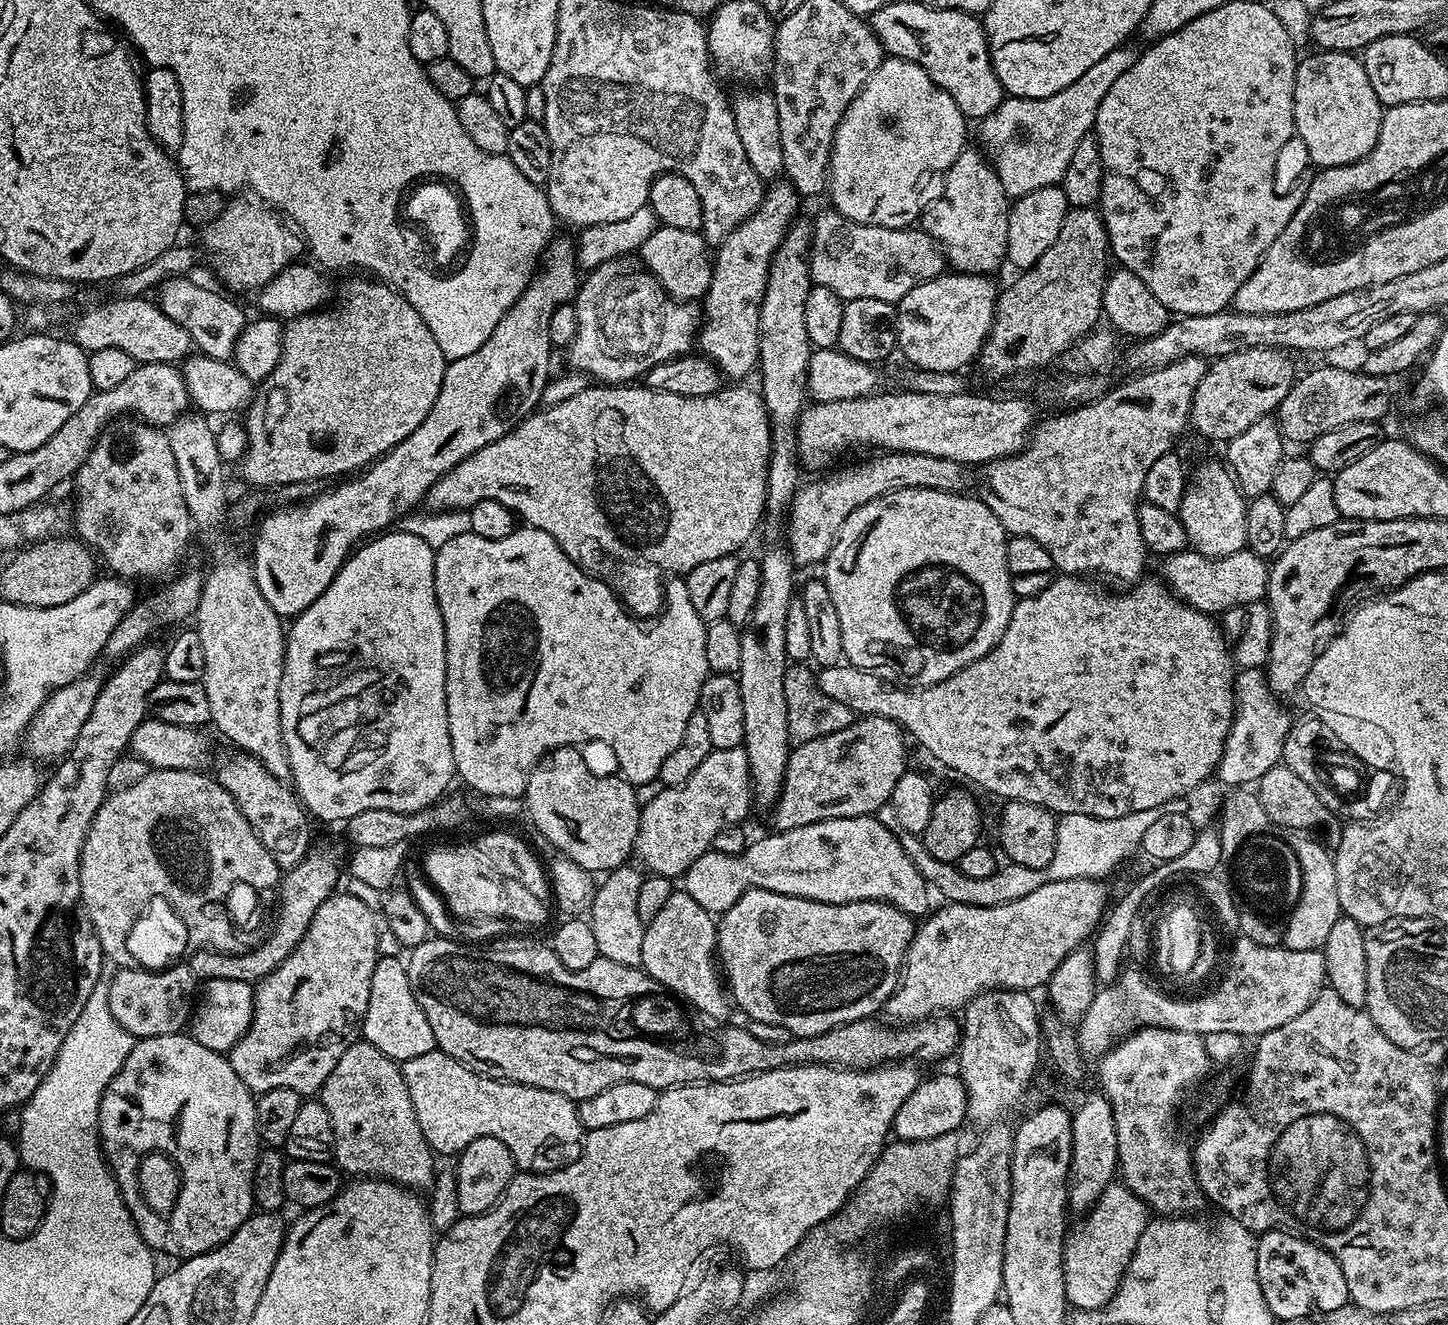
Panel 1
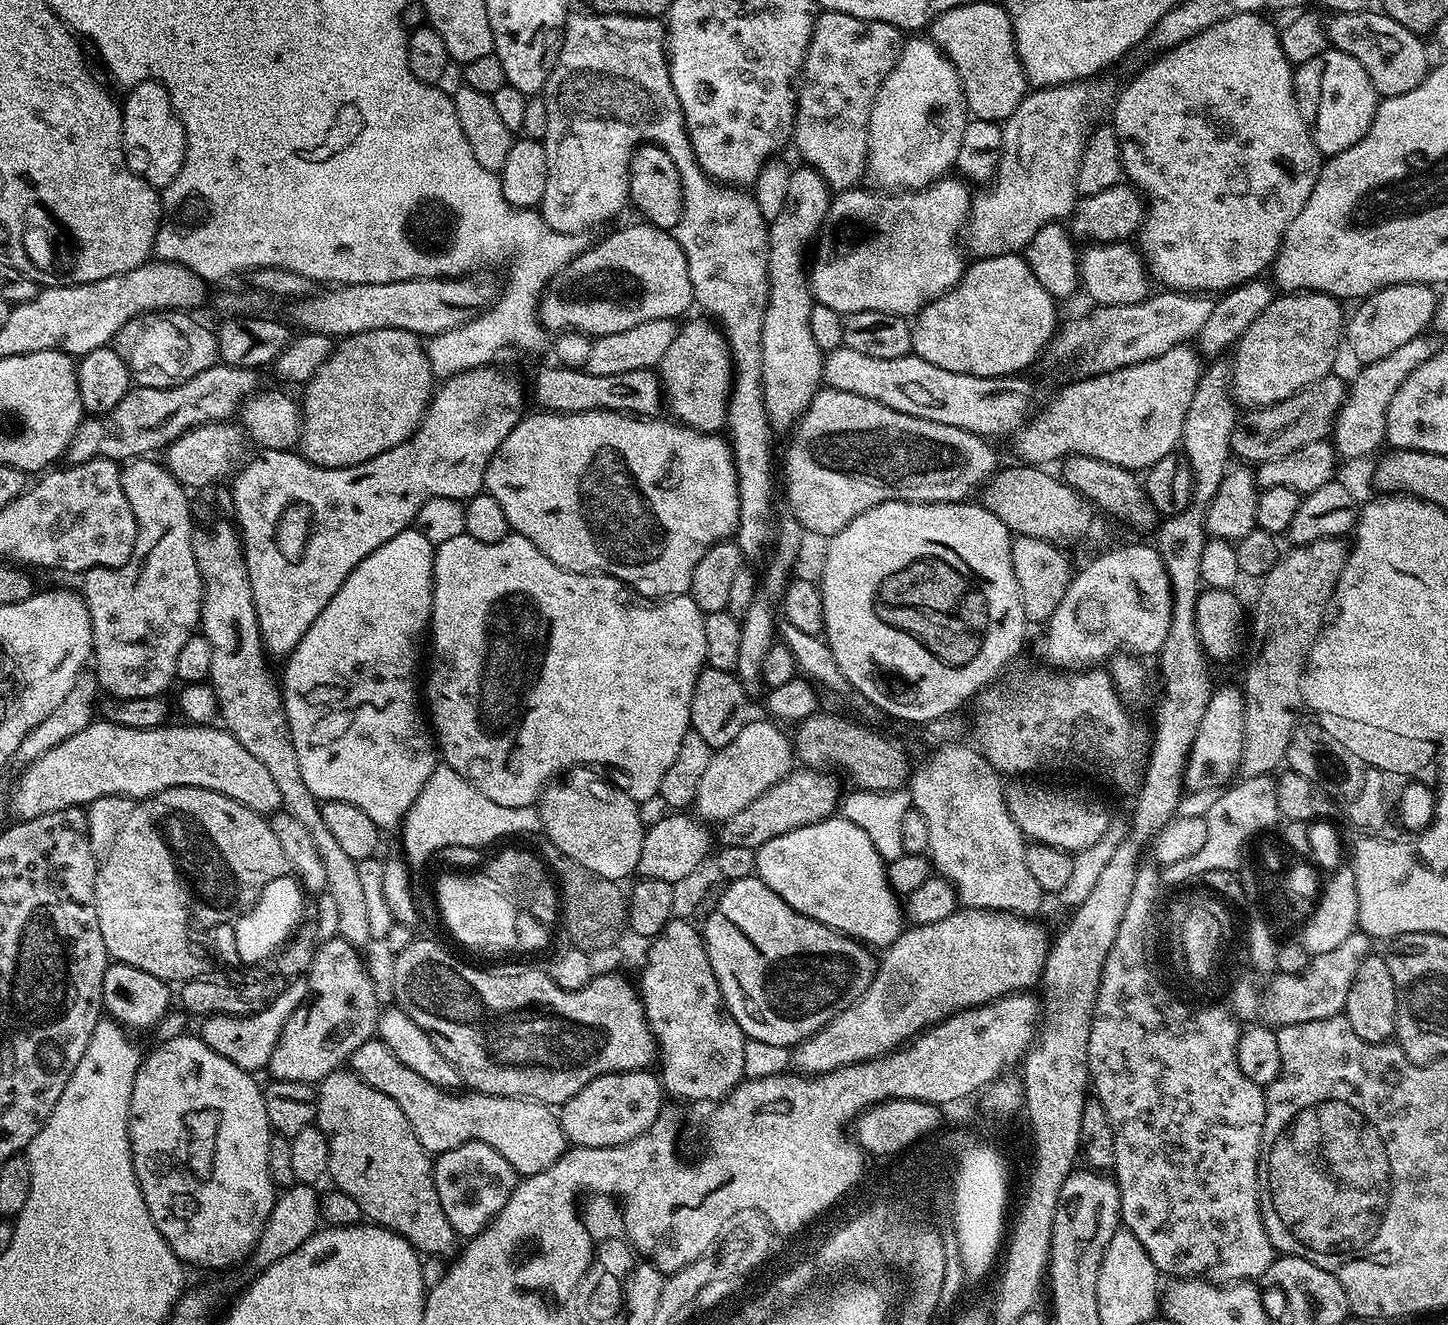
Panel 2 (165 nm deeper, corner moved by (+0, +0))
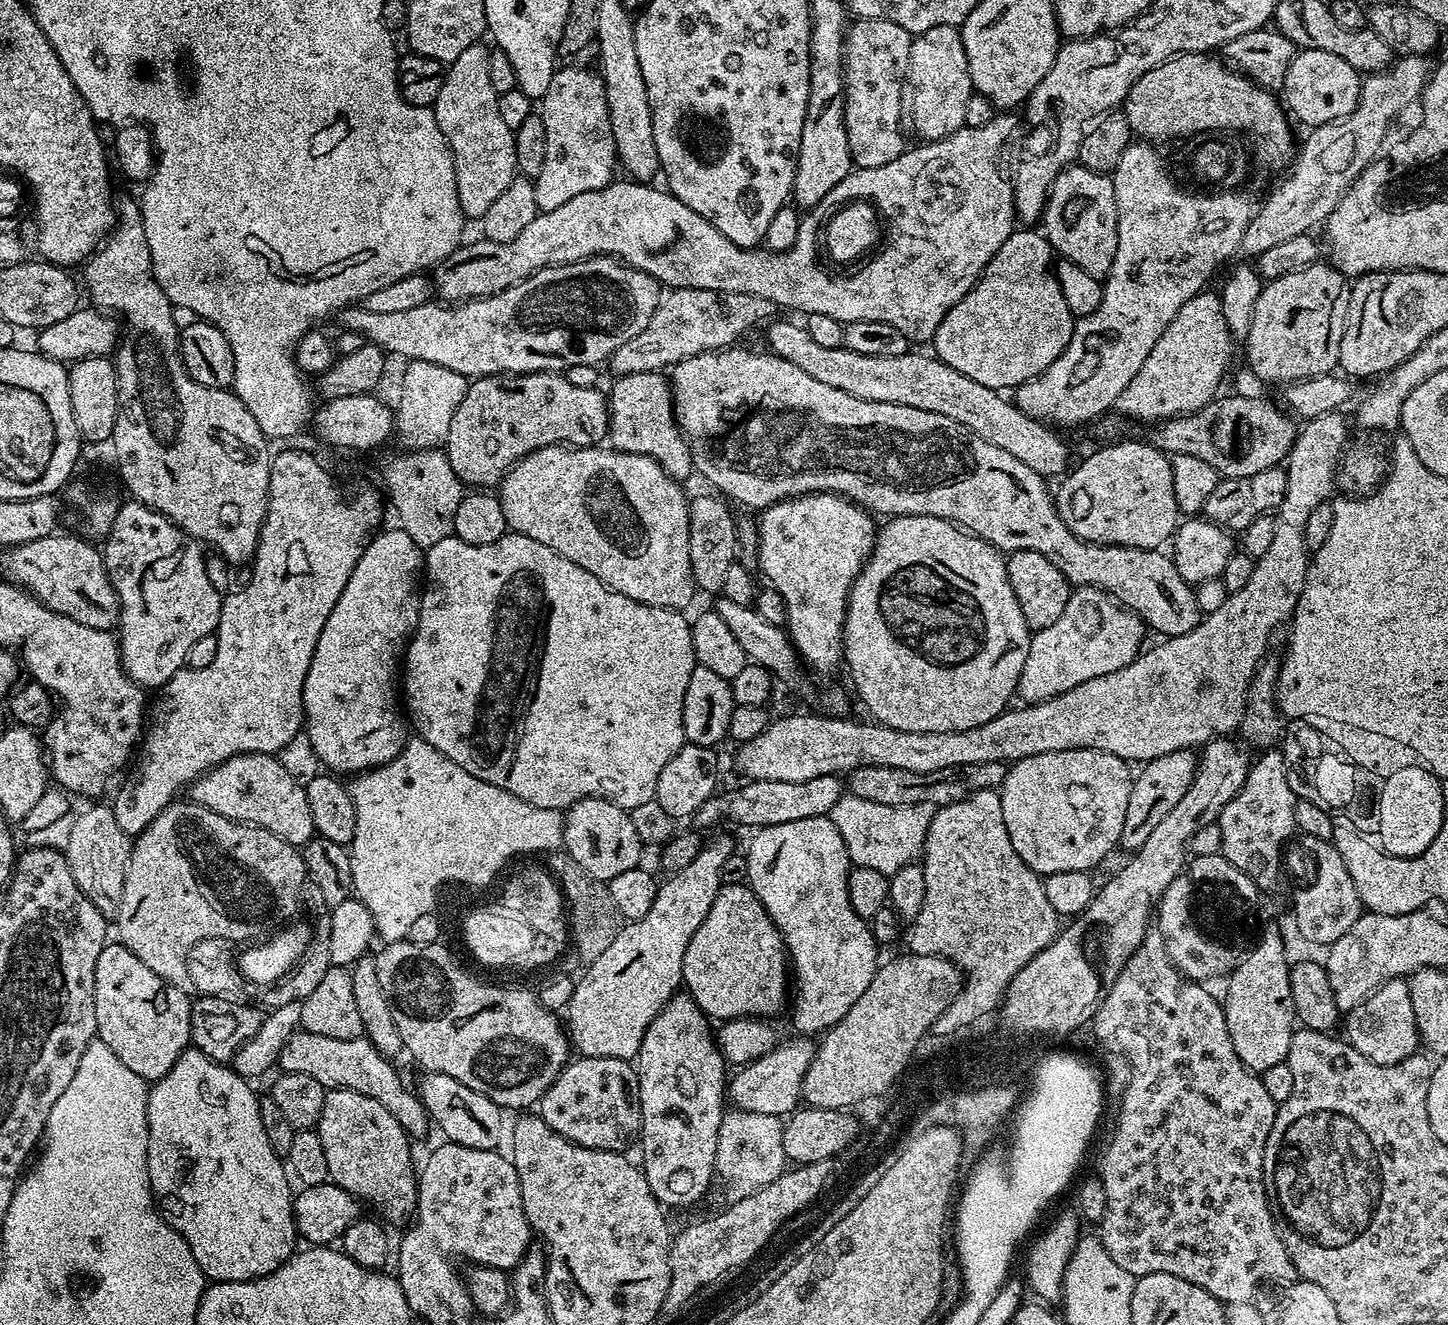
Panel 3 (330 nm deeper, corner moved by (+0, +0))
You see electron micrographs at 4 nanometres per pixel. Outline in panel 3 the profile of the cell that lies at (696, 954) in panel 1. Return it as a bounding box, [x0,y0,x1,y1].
[634,994,726,1209]

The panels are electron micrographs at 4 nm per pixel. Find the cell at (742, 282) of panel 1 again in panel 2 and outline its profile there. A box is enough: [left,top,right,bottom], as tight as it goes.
[658,319,734,434]

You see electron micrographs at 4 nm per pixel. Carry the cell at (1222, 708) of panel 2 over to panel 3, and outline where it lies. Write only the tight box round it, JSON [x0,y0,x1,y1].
[1119,750,1198,850]

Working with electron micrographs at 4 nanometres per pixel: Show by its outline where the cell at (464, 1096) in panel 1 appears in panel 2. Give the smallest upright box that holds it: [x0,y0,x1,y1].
[350,1038,569,1178]

